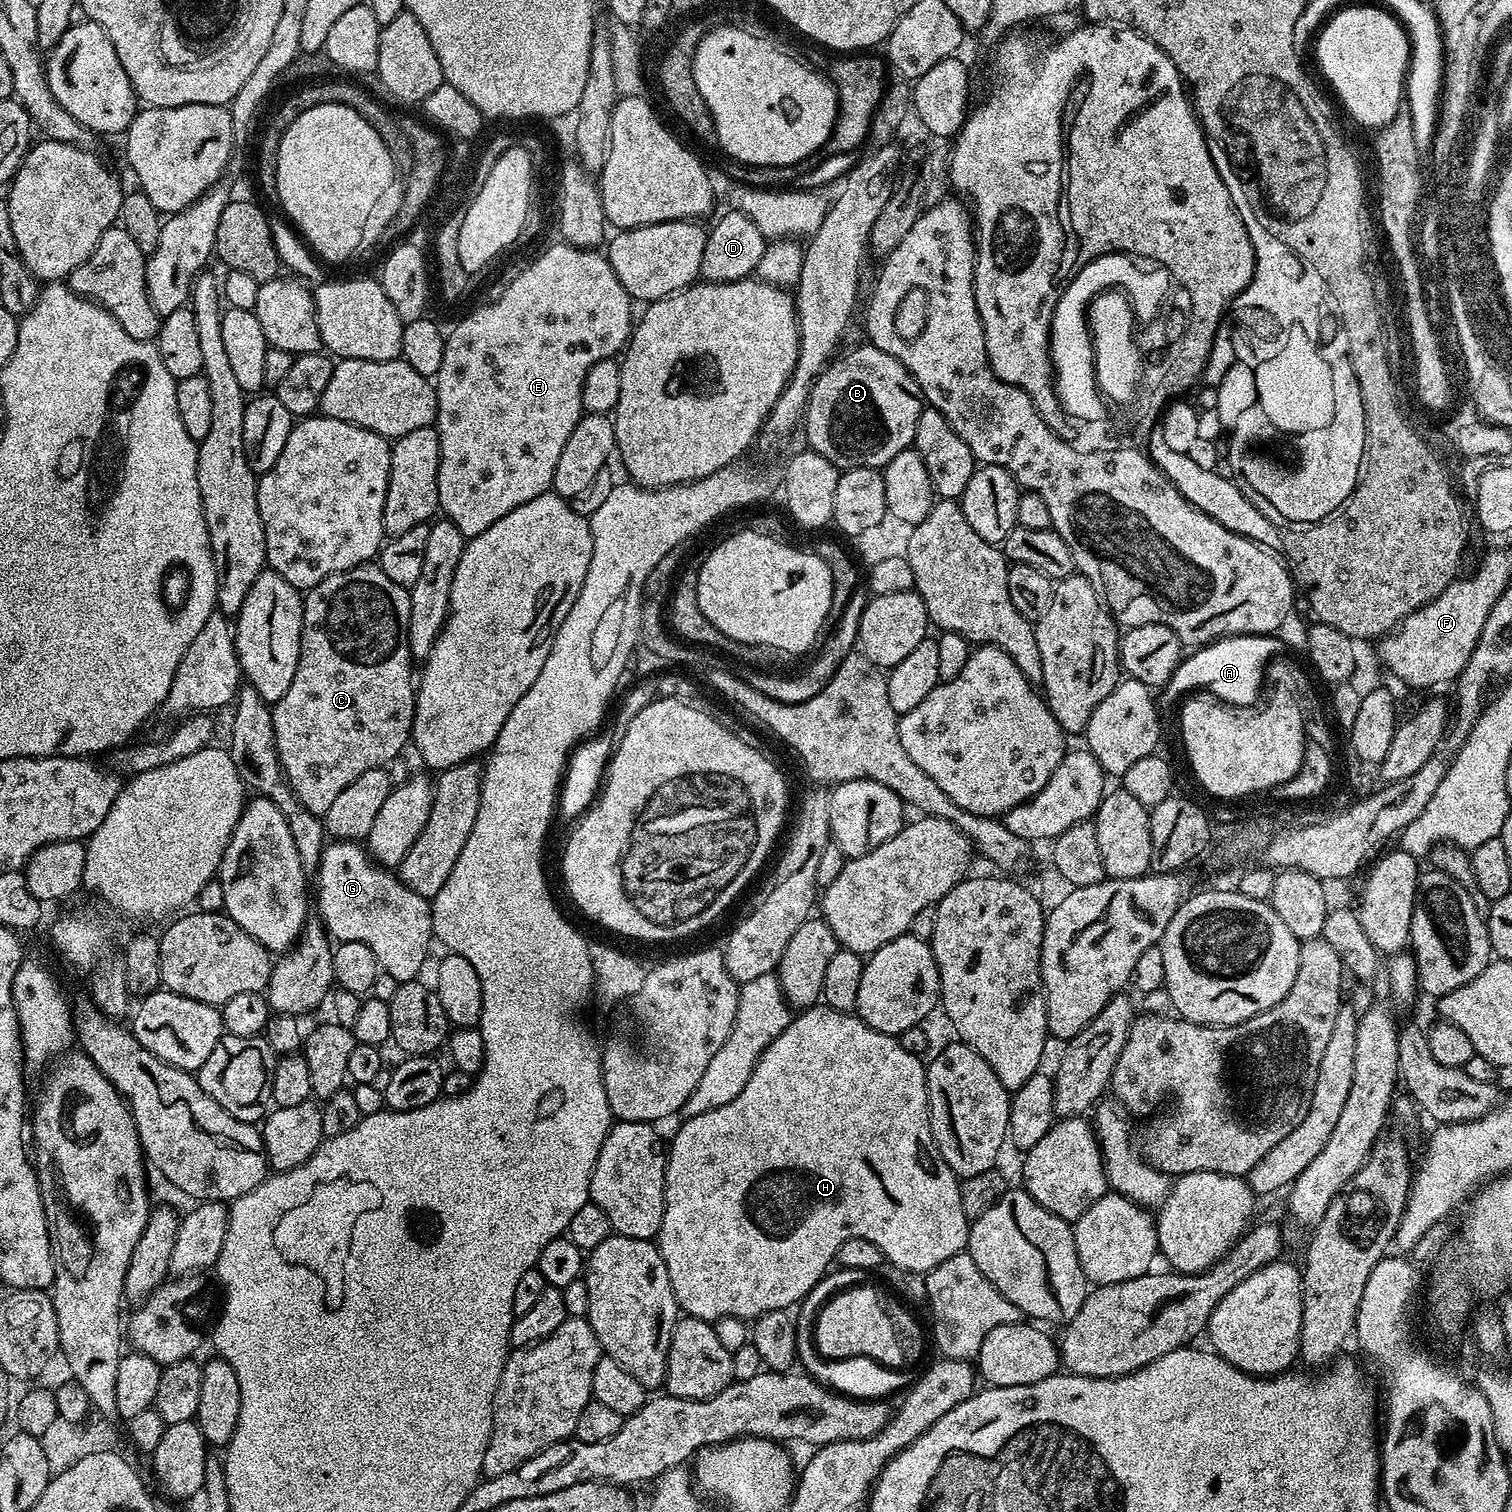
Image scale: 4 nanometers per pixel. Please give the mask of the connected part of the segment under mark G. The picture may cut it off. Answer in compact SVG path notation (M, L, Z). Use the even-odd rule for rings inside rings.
M351 840L325 843L314 879L314 908L320 911L318 919L333 941L362 942L370 946L379 971L390 974L397 982L412 982L419 977L416 975L428 956L428 943L434 940L432 906L425 897L414 894L414 890L401 882L399 875L381 868L359 843Z

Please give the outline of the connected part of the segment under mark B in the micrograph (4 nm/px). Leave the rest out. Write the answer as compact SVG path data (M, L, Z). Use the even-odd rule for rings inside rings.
M864 342L861 348L852 348L845 356L837 355L813 381L802 412L802 428L804 424L807 447L822 454L822 458L830 458L836 468L883 469L890 458L894 458L894 454L913 447L918 414L925 406L918 382L914 382L906 366L902 366L902 362L898 362L898 358L888 352L878 350L870 342Z

